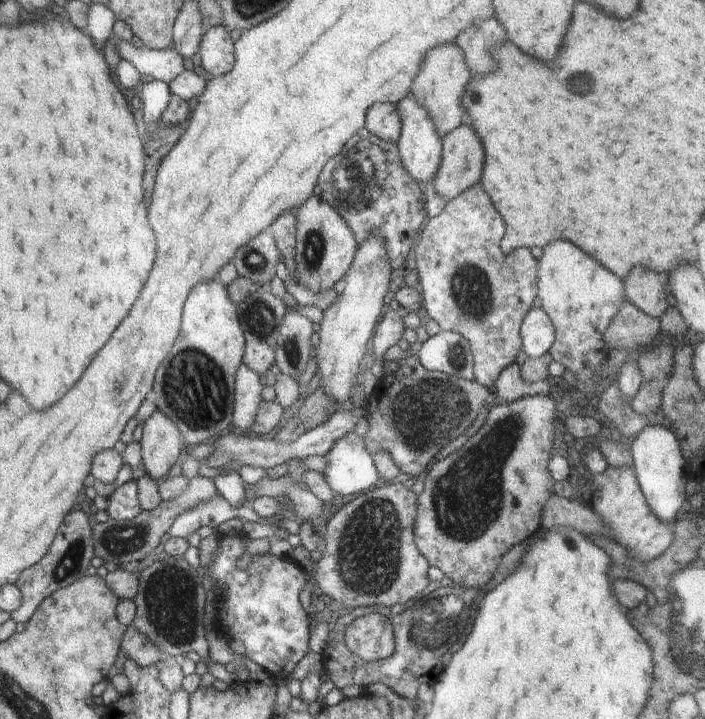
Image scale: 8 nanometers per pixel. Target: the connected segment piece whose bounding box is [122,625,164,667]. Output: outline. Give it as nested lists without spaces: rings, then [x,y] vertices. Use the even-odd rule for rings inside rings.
[[[131,625],[127,626],[122,648],[127,659],[132,660],[140,667],[155,665],[158,660],[164,659],[164,656],[151,644],[151,641]]]

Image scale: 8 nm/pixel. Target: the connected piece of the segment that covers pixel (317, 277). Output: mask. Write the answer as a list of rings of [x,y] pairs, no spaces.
[[[313,194],[304,204],[296,208],[295,220],[295,266],[297,273],[295,281],[315,292],[333,288],[333,284],[341,280],[349,270],[357,250],[358,245],[351,229],[337,212],[335,206],[330,205],[322,196],[314,196]]]

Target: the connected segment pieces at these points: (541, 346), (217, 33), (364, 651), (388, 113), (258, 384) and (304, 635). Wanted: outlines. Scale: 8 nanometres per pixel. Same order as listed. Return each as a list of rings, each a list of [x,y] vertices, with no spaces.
[[[535,306],[522,320],[519,331],[522,351],[528,359],[542,357],[552,347],[555,340],[555,329],[551,319],[540,307]]]
[[[224,26],[211,27],[200,40],[202,68],[213,77],[227,74],[235,64],[233,41]]]
[[[380,614],[356,618],[345,630],[345,646],[366,662],[377,662],[395,652],[393,625]]]
[[[375,103],[365,114],[364,128],[386,143],[397,143],[401,134],[399,103]]]
[[[242,364],[235,375],[235,402],[231,430],[250,433],[262,402],[261,391],[266,379]]]
[[[220,532],[217,554],[214,556],[214,561],[210,562],[203,572],[203,576],[209,572],[212,578],[211,590],[216,595],[216,617],[212,622],[212,630],[229,641],[242,642],[246,650],[245,658],[256,662],[272,678],[284,682],[309,652],[311,618],[302,607],[299,595],[306,582],[310,581],[310,575],[294,558],[274,556],[272,552],[250,556],[246,552],[246,545],[247,540],[244,537]]]

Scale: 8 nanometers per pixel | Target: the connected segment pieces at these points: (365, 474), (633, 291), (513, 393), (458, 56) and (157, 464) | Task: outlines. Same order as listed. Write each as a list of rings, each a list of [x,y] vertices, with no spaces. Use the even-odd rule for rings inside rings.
[[[349,431],[347,435],[336,440],[325,457],[327,461],[326,470],[322,474],[335,496],[366,492],[368,489],[374,488],[374,484],[379,484],[380,478],[373,456],[365,450],[363,438],[354,431]]]
[[[634,266],[623,280],[624,298],[642,313],[660,319],[669,308],[666,282],[656,272]]]
[[[513,363],[500,372],[492,388],[493,398],[496,401],[512,402],[525,397],[550,394],[551,385],[547,379],[524,383],[519,376],[519,368],[518,364]]]
[[[455,43],[436,46],[425,55],[420,72],[413,80],[410,94],[432,118],[440,138],[467,121],[467,109],[464,107],[463,97],[471,80],[462,50]]]
[[[156,410],[143,423],[142,462],[150,479],[161,482],[170,477],[172,465],[180,461],[183,442],[176,426]]]

